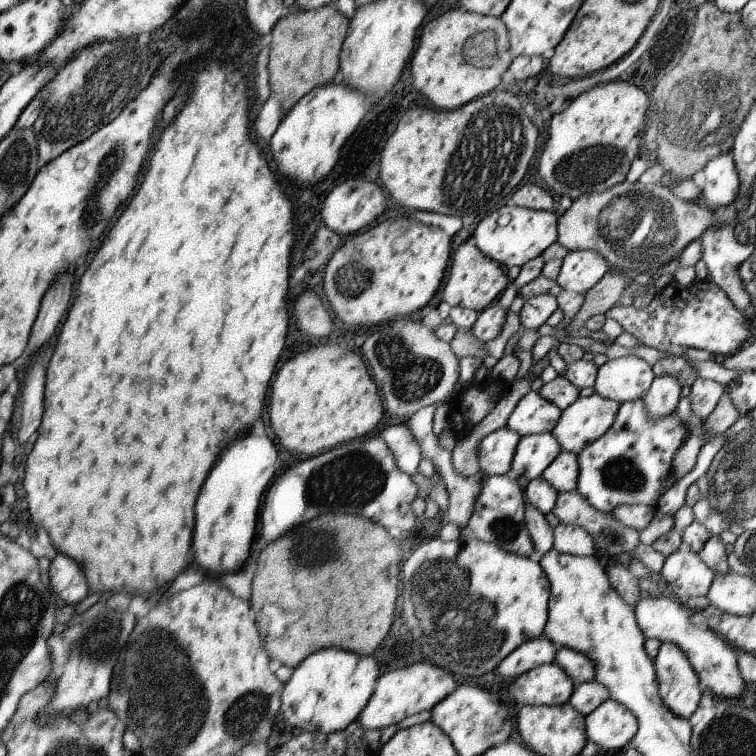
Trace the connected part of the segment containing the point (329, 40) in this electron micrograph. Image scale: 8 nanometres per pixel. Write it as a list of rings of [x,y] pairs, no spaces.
[[[336,3],[318,10],[298,10],[298,4],[288,7],[288,14],[276,21],[270,34],[268,61],[270,94],[280,100],[282,116],[292,110],[308,92],[338,79],[339,56],[348,32],[349,20],[338,12]]]

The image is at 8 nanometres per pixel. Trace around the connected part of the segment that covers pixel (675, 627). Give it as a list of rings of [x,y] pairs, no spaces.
[[[642,595],[640,602],[633,608],[636,622],[645,638],[656,638],[660,642],[676,644],[691,662],[703,690],[710,690],[716,700],[728,700],[742,694],[746,682],[740,676],[738,668],[738,650],[727,643],[716,631],[690,622],[691,612],[686,605],[669,595]]]

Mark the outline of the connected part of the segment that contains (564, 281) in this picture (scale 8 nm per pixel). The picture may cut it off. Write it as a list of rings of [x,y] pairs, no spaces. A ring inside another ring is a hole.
[[[593,250],[568,251],[557,278],[564,291],[585,294],[600,282],[610,264]]]

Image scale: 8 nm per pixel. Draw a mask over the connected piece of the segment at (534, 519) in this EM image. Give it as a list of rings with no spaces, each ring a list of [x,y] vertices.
[[[524,496],[524,516],[528,532],[534,544],[532,559],[539,560],[546,552],[553,548],[553,528],[546,517],[538,508],[530,504],[530,500]]]

